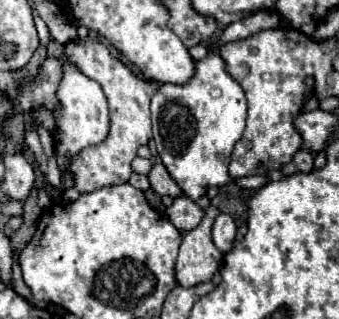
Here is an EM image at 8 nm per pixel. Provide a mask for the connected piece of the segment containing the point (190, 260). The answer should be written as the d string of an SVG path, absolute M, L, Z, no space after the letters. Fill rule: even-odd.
M209 206L205 210L203 222L183 234L183 242L179 246L179 256L175 262L175 276L179 286L189 288L201 282L209 282L213 274L219 270L223 252L219 252L211 240L211 226L219 210Z

